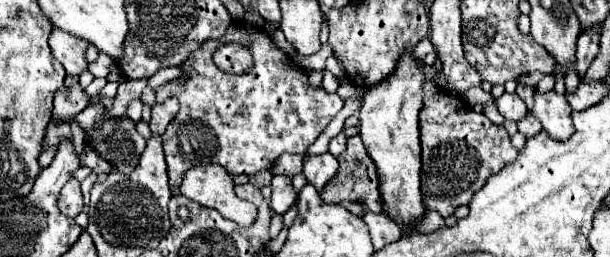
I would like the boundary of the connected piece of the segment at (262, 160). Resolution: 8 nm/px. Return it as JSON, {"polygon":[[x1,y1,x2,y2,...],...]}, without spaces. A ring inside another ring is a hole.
{"polygon":[[236,22,226,30,224,38,204,42,200,50,188,56,180,70,182,78,156,88,156,102,164,102,170,96,180,100,180,112,162,136,170,188,178,188,184,172,198,164,220,164,232,176,250,176,260,170,270,170,284,152,306,154,308,146,344,106,338,94,312,88,308,74,302,72,262,28,248,22],[224,42,238,42,252,50,254,68,248,74,232,76,216,68,212,52]]}

